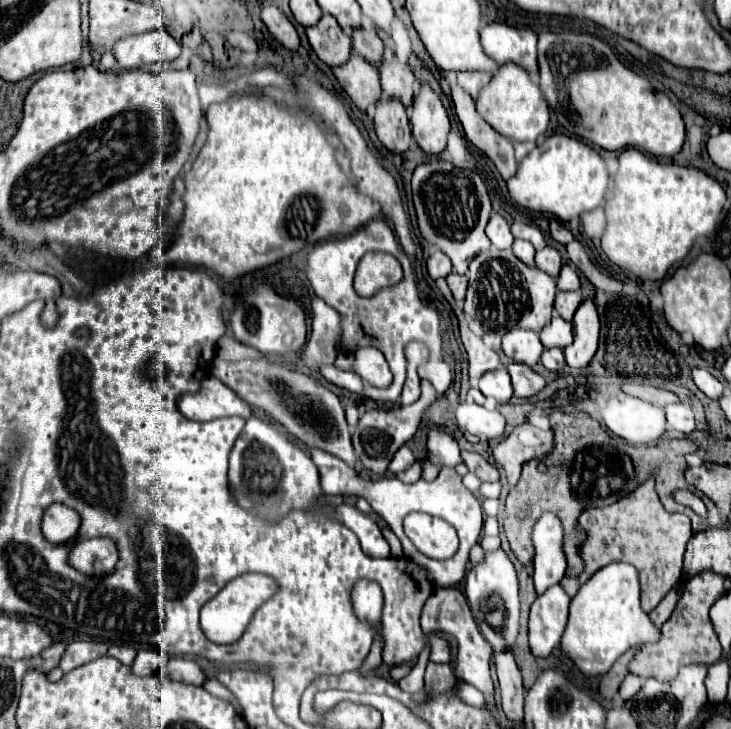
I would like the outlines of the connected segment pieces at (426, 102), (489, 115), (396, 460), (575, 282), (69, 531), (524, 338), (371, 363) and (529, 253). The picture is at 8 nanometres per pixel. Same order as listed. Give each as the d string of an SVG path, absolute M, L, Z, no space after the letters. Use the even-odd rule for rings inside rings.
M428 85L420 87L410 117L412 133L420 149L426 155L440 155L446 149L450 119L446 109L442 107L440 97Z
M510 63L502 65L498 73L492 75L490 83L480 91L476 97L476 111L494 131L510 141L536 141L542 133L546 133L550 121L550 107L540 87L526 71Z
M404 445L404 447L400 447L400 449L396 451L396 455L392 457L388 471L390 471L390 473L406 471L406 469L410 469L410 467L414 465L414 461L416 461L416 459L414 459L414 455L412 455L410 447L408 447L408 445Z
M564 265L560 271L560 277L556 279L556 287L558 287L558 291L578 291L580 289L578 273L572 267Z
M54 503L44 513L42 531L44 531L44 537L52 543L68 543L76 537L78 525L80 525L80 519L74 509Z
M510 329L502 337L502 351L512 361L534 367L538 363L538 359L540 359L540 353L544 351L544 347L542 347L536 331Z
M362 347L356 351L356 361L354 361L356 373L366 379L374 387L386 387L392 383L392 373L386 365L386 359L382 351L376 347Z
M516 239L514 241L514 245L512 245L512 251L514 251L514 255L522 261L522 263L526 263L528 267L534 267L534 247L528 243L528 241L522 241L522 239Z

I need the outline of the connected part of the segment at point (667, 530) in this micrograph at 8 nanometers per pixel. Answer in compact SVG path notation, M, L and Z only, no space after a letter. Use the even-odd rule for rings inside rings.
M654 477L646 479L632 493L618 499L616 503L602 509L586 509L578 517L578 525L586 531L586 541L580 547L584 561L584 571L576 579L562 579L562 589L574 597L578 587L588 581L588 577L608 563L624 561L638 569L640 579L640 601L646 613L654 611L660 599L670 591L670 587L680 581L682 559L686 543L692 537L690 519L682 513L668 513L654 489Z

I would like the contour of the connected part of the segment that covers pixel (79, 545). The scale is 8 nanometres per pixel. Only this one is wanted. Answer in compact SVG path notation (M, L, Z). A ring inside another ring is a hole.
M108 537L76 541L70 549L70 565L90 577L104 577L116 567L118 549Z

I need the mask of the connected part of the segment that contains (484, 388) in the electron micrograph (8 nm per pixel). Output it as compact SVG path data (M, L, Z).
M500 367L496 371L484 373L480 379L480 391L486 397L494 397L498 403L508 403L512 399L512 385L506 369Z

